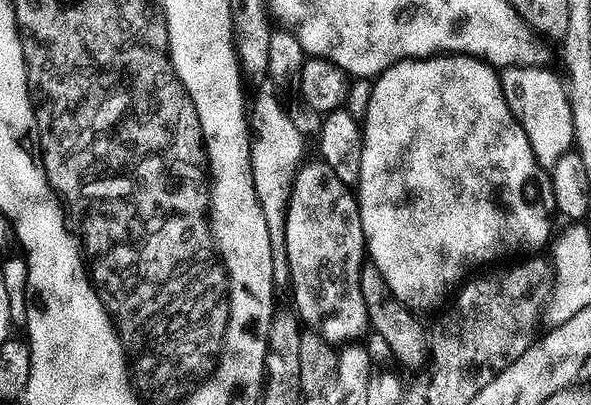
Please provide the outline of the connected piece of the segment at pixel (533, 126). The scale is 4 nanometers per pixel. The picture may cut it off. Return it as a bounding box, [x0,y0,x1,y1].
[499,66,574,169]

